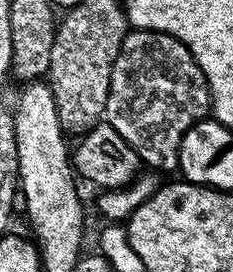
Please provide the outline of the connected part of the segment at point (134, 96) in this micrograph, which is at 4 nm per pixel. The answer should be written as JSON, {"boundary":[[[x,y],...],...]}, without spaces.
{"boundary":[[[160,31],[127,32],[113,62],[105,121],[133,145],[146,166],[156,167],[151,168],[156,172],[174,172],[179,166],[181,137],[212,111],[207,78],[186,45]]]}

